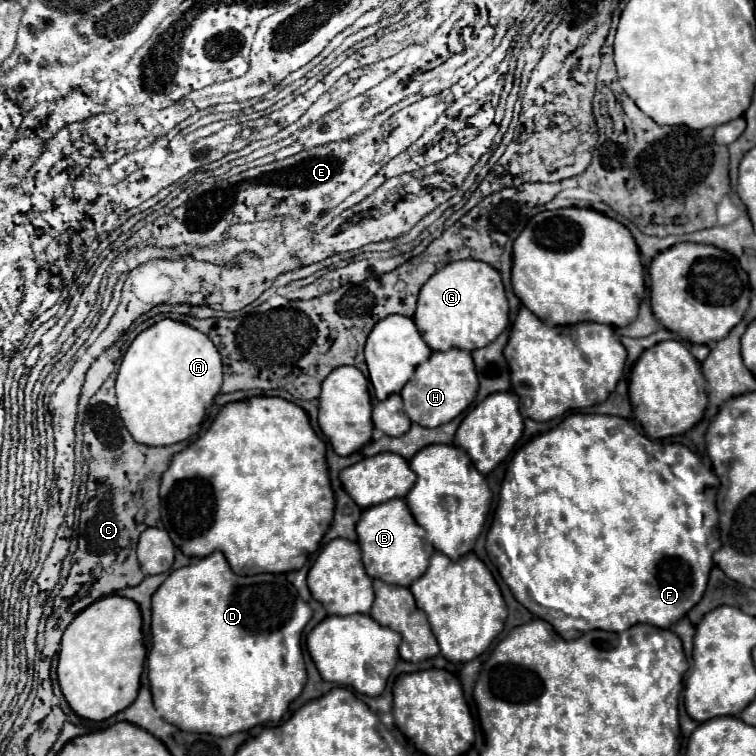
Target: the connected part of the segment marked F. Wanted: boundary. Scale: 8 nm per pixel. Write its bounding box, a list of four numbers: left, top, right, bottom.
[486,414,721,640]

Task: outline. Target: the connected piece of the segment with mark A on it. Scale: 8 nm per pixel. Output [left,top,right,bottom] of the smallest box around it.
[117,320,223,446]

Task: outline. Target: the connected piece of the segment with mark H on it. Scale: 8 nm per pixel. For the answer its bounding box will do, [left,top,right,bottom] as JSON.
[401,348,479,428]

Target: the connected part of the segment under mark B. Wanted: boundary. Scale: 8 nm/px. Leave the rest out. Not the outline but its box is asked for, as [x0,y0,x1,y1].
[357,498,435,586]

